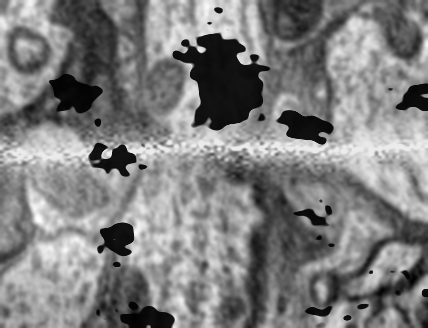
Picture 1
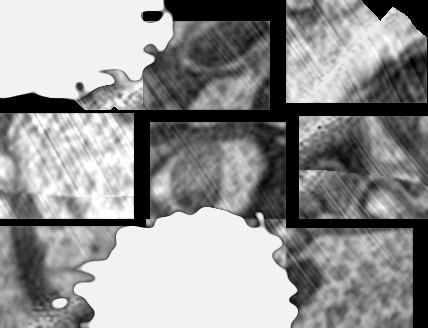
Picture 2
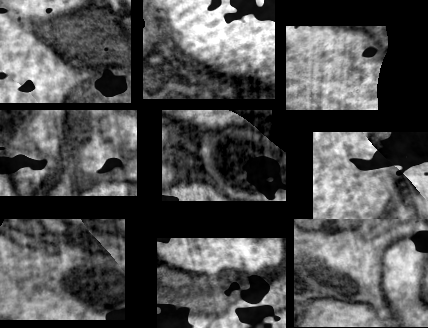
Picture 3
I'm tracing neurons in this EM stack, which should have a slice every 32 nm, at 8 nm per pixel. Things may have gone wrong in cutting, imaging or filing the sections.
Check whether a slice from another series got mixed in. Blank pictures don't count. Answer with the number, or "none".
none

